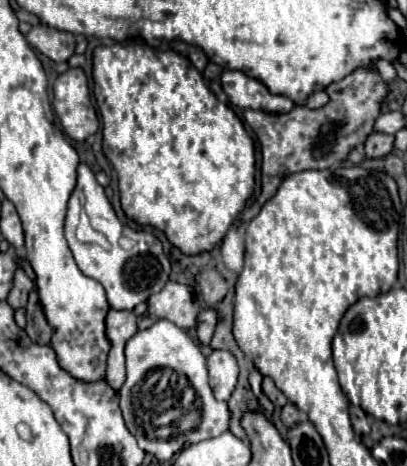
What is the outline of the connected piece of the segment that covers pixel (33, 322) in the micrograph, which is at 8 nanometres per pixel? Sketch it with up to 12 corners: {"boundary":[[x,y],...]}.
{"boundary":[[37,291],[27,301],[27,335],[49,343],[53,329],[45,319]]}

